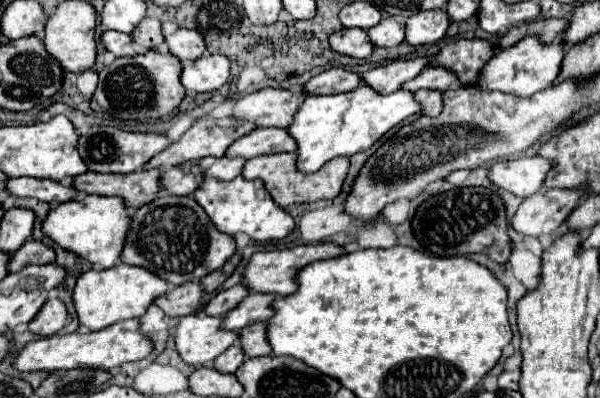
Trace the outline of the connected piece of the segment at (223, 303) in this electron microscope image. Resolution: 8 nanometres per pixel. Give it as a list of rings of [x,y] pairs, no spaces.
[[[238,284],[230,290],[220,290],[216,296],[210,298],[210,302],[202,308],[204,314],[208,316],[224,316],[228,310],[232,310],[244,296],[248,296],[248,288]]]

